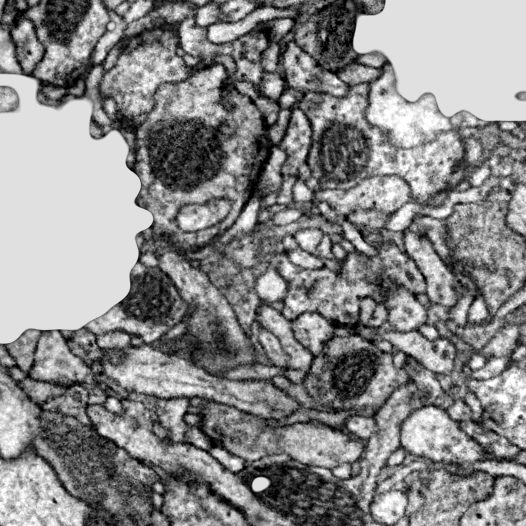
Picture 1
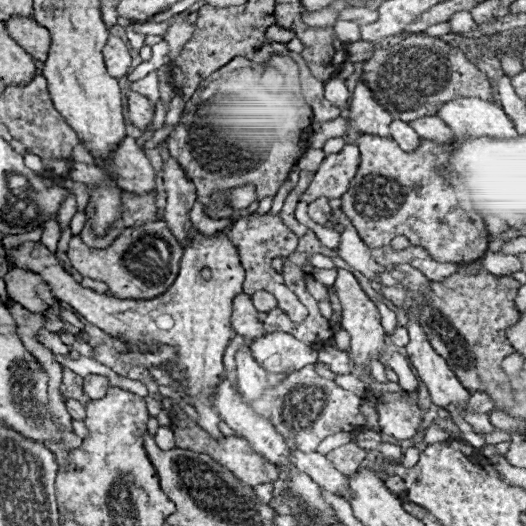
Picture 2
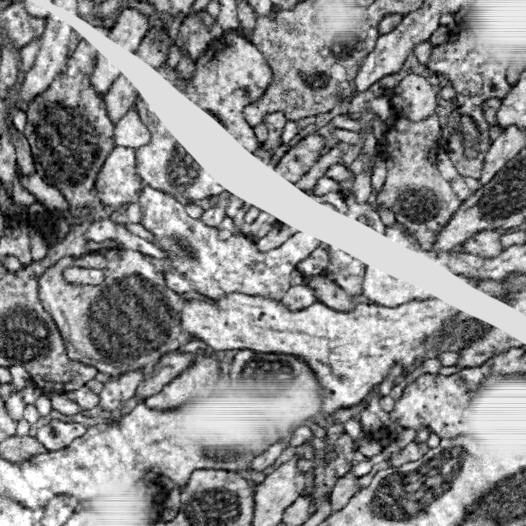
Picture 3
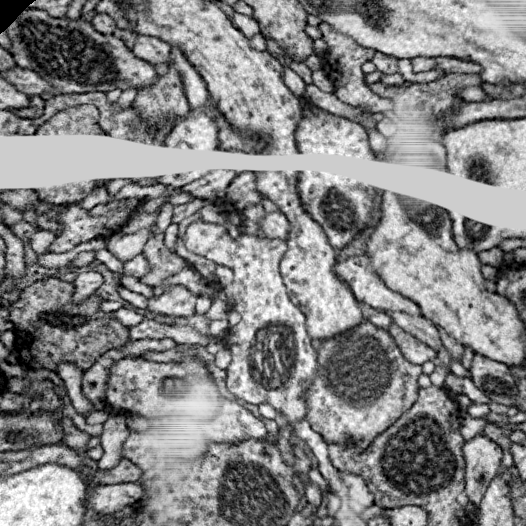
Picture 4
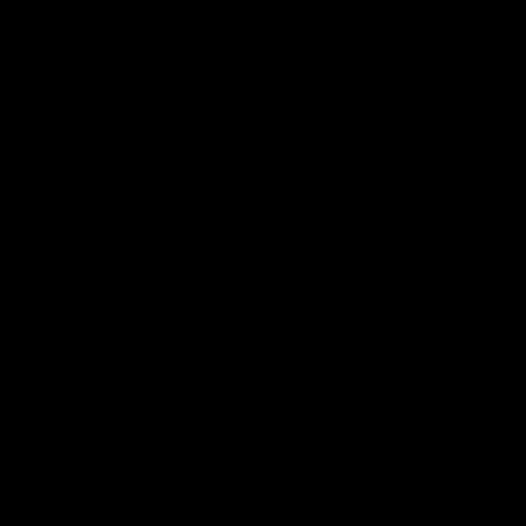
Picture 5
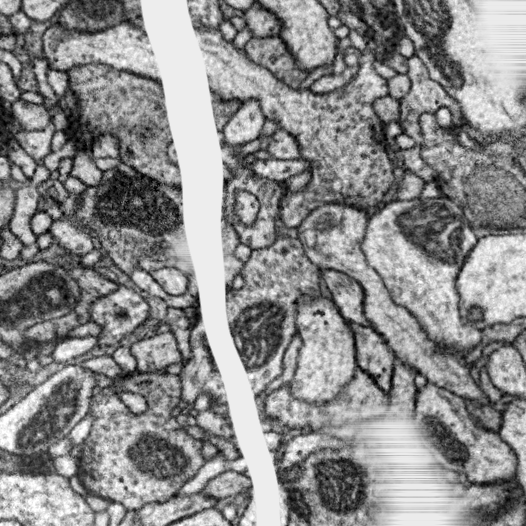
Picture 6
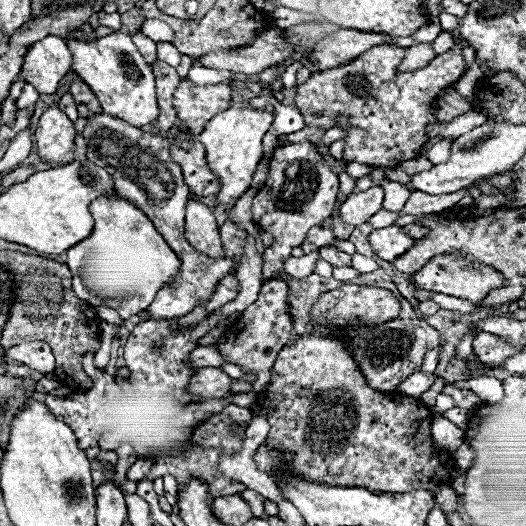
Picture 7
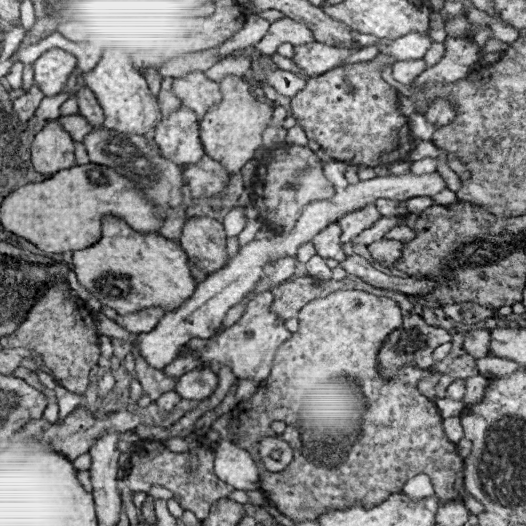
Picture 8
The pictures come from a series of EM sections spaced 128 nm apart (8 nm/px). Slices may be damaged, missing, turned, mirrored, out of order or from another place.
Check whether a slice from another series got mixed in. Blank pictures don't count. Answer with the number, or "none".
none

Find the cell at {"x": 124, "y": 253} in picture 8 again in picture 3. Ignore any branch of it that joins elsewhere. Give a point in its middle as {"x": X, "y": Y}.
{"x": 105, "y": 462}

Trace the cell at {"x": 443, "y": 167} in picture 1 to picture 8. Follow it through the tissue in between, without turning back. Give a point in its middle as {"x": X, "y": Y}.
{"x": 387, "y": 252}

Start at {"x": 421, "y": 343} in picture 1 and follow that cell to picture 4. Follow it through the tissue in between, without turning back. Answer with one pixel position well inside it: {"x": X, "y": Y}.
{"x": 41, "y": 240}

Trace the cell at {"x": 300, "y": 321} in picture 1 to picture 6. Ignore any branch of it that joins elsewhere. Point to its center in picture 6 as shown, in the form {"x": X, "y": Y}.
{"x": 283, "y": 145}

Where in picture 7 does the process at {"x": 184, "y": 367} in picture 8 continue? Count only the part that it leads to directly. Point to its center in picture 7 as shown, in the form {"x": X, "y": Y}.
{"x": 202, "y": 357}

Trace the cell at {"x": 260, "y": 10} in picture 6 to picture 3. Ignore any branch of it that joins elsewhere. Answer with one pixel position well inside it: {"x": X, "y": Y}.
{"x": 488, "y": 243}

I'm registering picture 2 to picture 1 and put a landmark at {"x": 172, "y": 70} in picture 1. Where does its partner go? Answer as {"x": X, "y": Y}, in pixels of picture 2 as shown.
{"x": 247, "y": 50}

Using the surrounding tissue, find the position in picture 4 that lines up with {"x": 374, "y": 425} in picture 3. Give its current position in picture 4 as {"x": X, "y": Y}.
{"x": 343, "y": 79}

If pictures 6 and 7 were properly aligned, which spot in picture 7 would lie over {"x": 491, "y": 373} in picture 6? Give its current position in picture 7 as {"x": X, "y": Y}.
{"x": 66, "y": 118}

